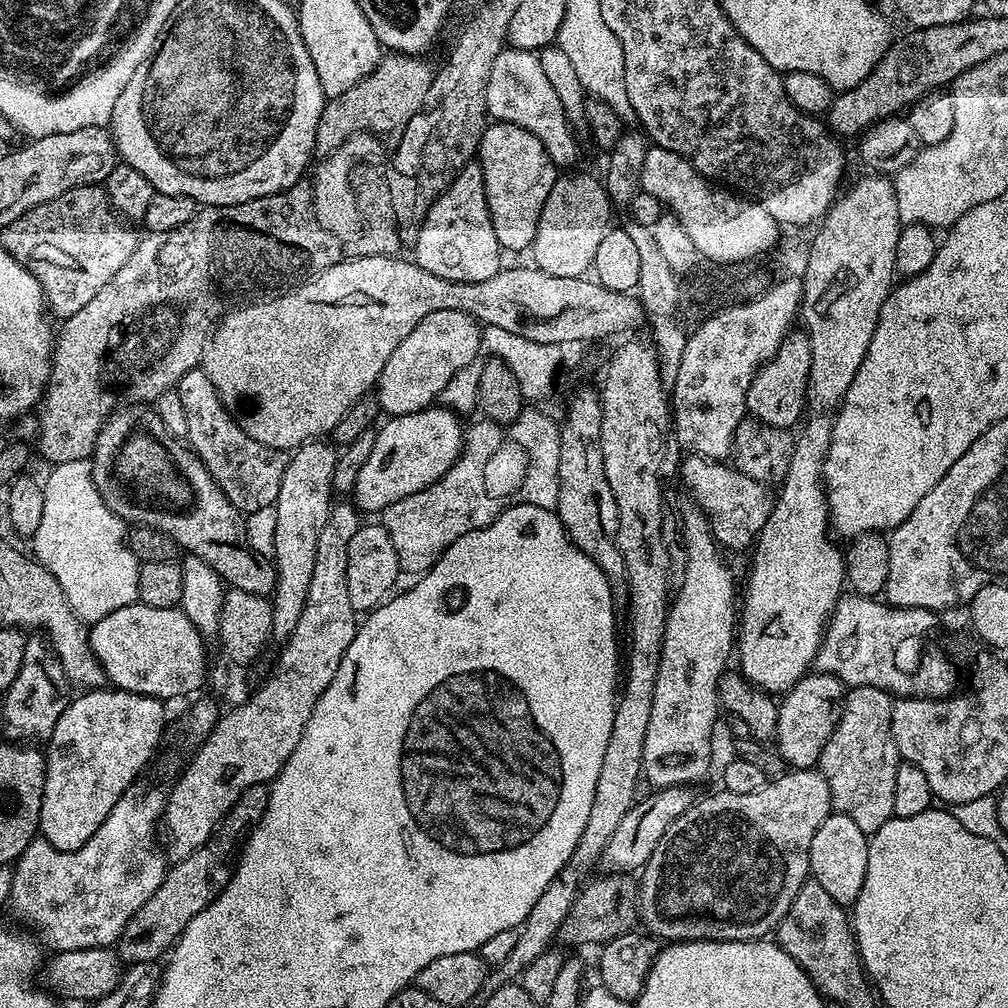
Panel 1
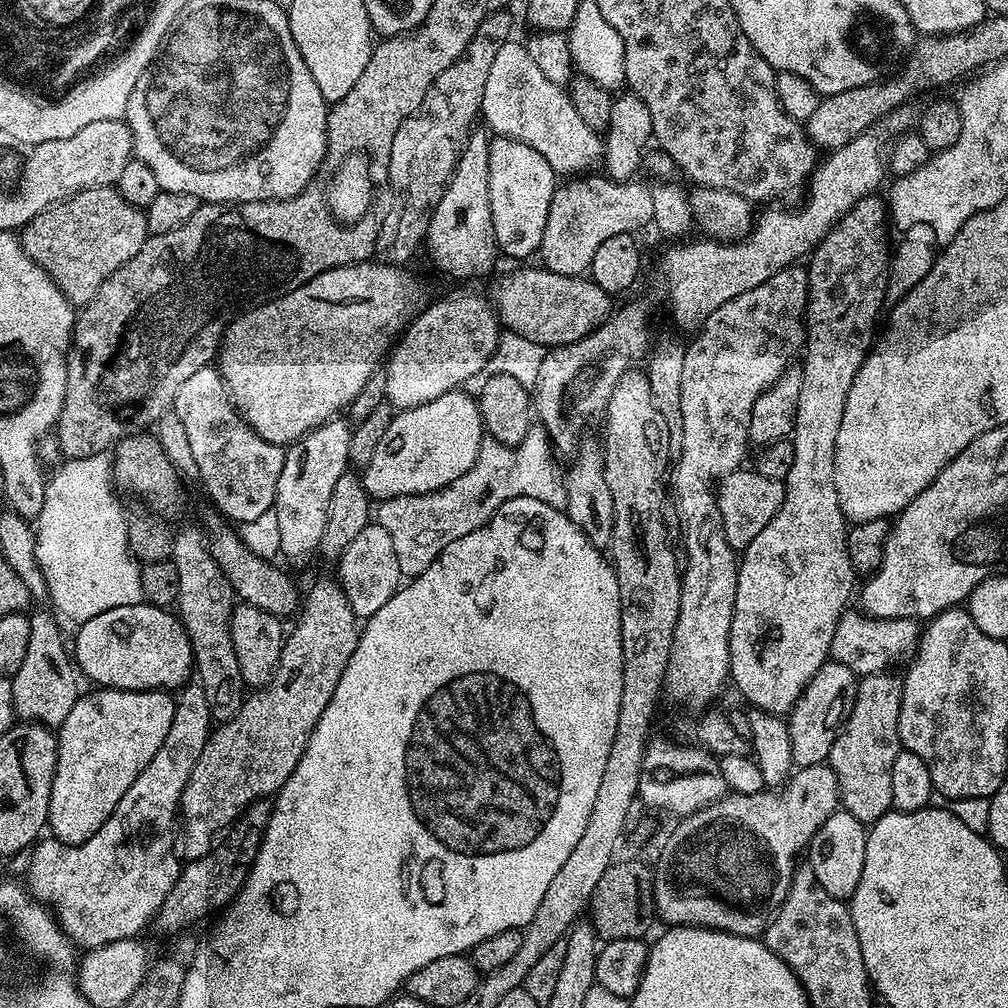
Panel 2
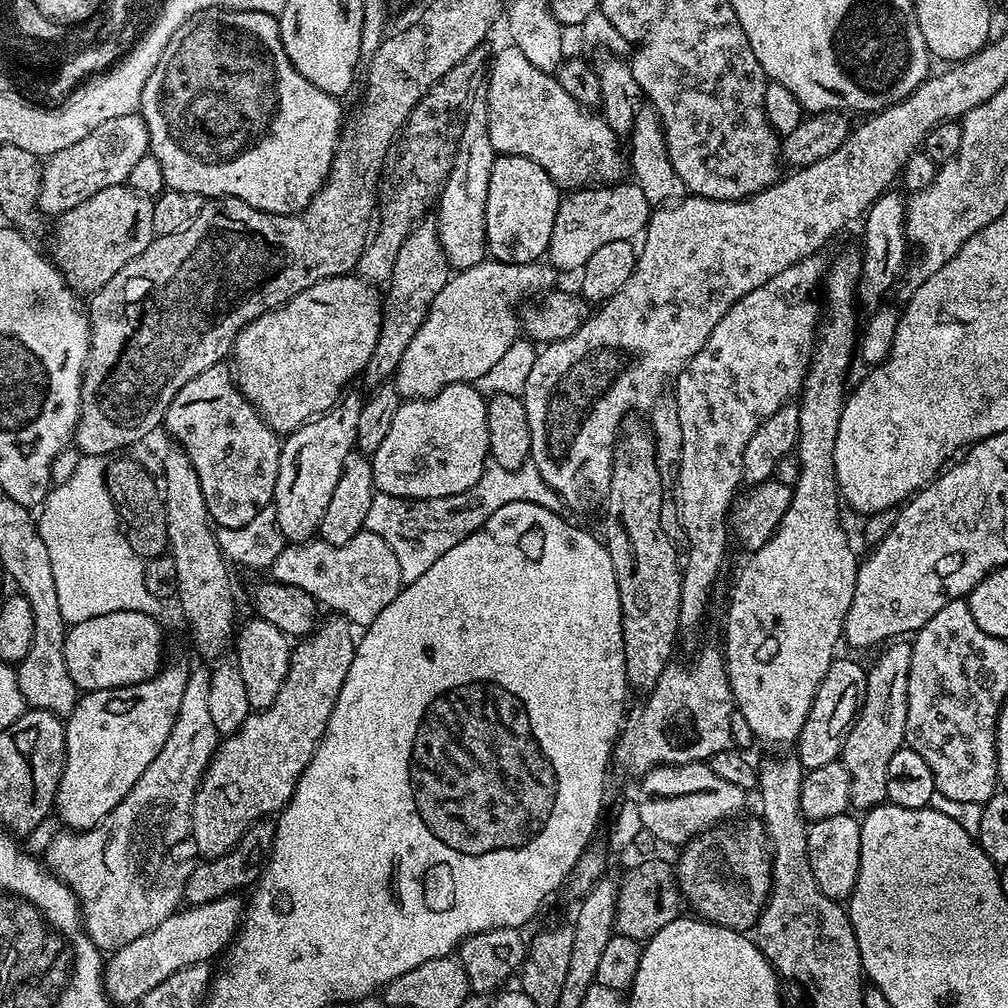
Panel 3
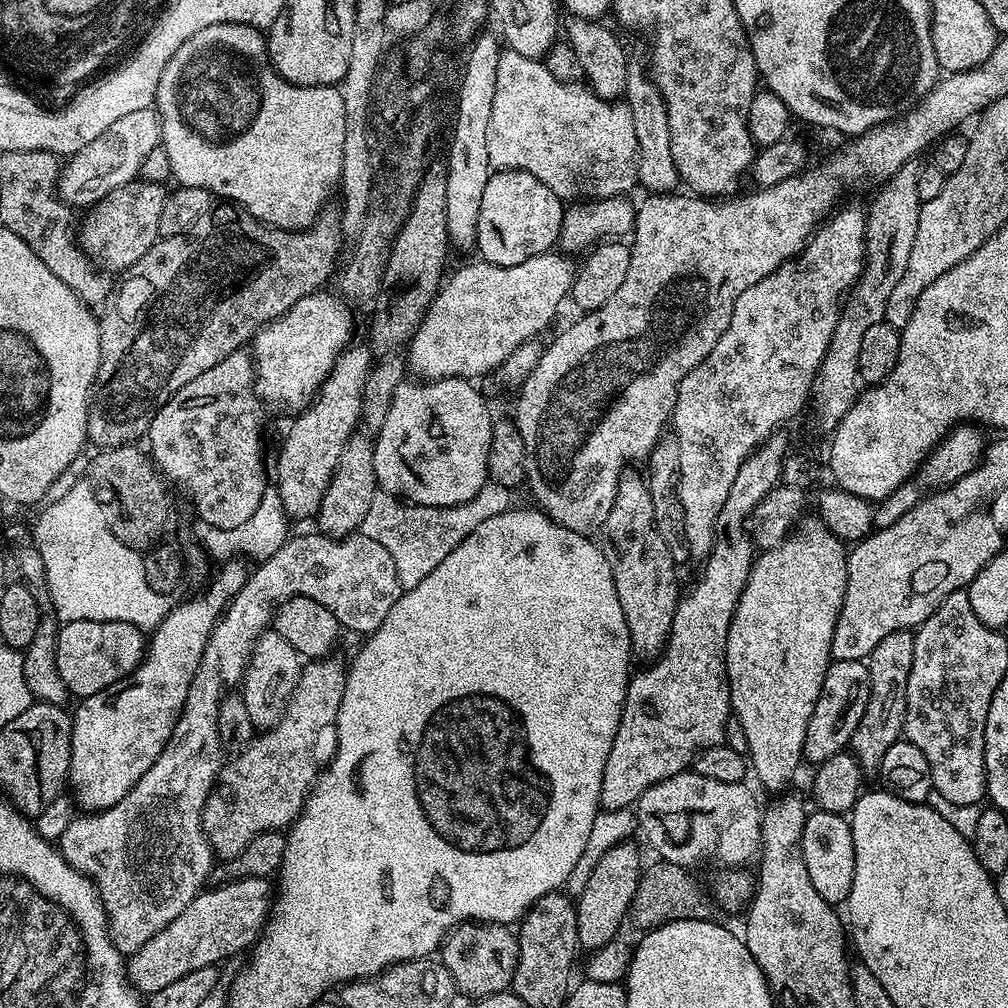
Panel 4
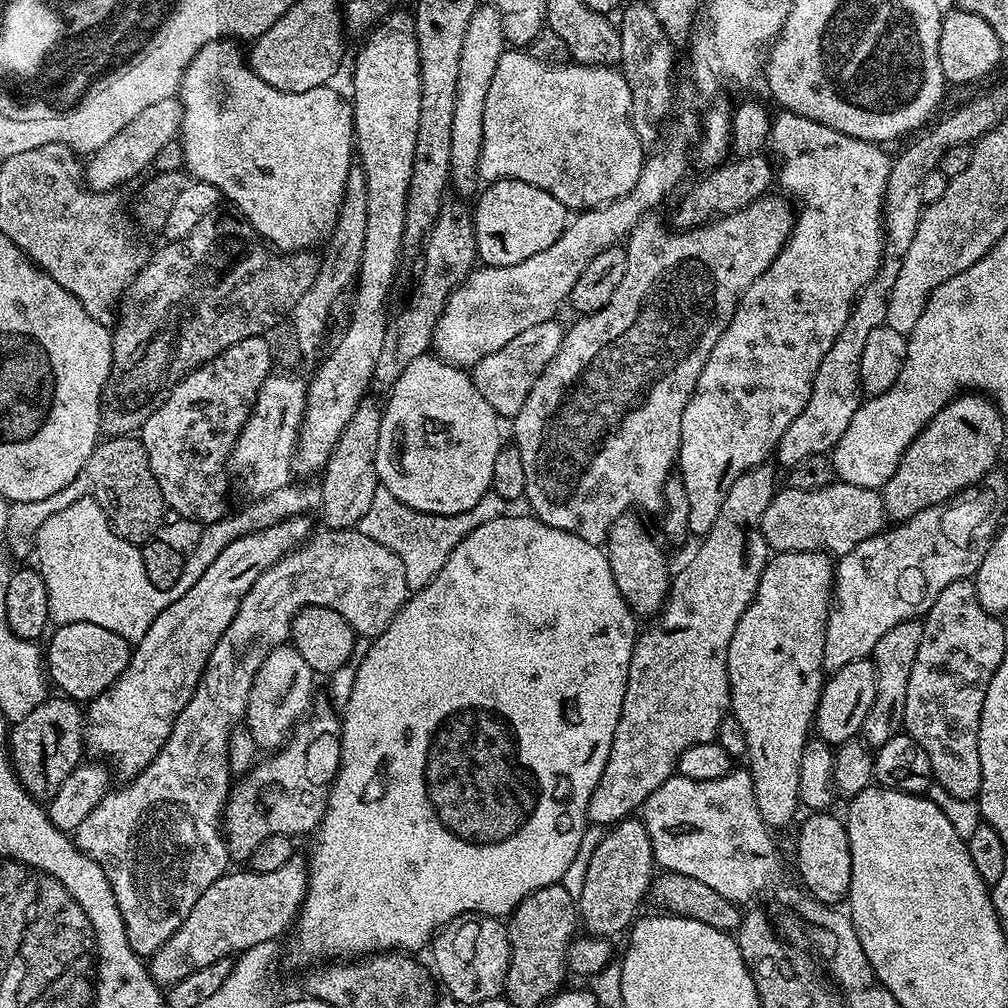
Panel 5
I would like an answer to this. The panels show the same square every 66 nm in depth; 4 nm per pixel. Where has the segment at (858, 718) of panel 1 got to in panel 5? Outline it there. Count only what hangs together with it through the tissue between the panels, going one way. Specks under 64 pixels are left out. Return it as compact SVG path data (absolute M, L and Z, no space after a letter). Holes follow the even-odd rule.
M919 619L898 622L894 630L886 630L874 646L871 661L876 668L876 693L874 706L866 714L862 729L862 739L873 749L881 748L890 738L901 735L906 714L906 686L910 686L910 670L914 670L914 658L918 658L918 646L924 633L923 623Z

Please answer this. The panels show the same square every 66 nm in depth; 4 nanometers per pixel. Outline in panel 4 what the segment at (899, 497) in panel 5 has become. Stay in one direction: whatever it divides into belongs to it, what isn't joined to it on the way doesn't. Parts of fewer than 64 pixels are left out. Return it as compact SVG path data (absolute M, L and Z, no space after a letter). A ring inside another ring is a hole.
M976 426L957 427L939 447L929 454L927 460L920 465L913 479L907 480L898 491L890 494L875 505L875 527L885 528L886 526L894 526L894 522L898 522L898 518L902 518L902 514L910 514L913 506L920 503L922 499L920 488L928 488L924 490L948 488L954 482L961 480L966 474L973 472L980 464L980 461L983 460L986 447L986 439L984 440L984 436L980 432L983 431Z

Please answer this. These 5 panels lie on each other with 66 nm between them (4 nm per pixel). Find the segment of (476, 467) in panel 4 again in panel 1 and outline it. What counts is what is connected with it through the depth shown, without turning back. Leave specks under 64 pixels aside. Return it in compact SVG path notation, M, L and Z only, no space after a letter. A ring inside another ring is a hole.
M445 406L385 419L376 432L374 451L358 473L354 489L357 509L364 514L383 513L394 502L402 502L402 498L410 498L443 478L464 451L466 428L460 421L461 417Z

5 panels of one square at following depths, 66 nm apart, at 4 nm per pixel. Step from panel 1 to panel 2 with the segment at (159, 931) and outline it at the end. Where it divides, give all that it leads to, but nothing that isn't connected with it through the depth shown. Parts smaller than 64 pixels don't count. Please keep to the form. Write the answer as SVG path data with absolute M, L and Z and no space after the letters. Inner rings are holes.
M267 799L255 800L247 810L241 812L240 819L227 829L224 844L222 840L202 858L187 861L181 867L180 877L174 882L170 894L166 894L166 902L162 902L156 911L154 928L160 932L178 932L206 919L211 912L219 913L227 908L246 882L271 813L272 806Z

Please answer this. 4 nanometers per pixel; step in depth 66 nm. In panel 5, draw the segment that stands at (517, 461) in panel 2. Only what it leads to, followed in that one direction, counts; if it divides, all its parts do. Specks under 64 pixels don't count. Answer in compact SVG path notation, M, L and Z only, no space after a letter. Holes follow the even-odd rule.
M377 486L374 490L374 498L370 502L370 510L362 514L358 530L366 534L366 538L374 538L374 542L382 542L386 550L394 550L394 554L402 558L402 566L406 566L406 582L409 589L419 590L425 588L436 577L438 570L442 570L442 566L446 566L446 558L450 558L454 546L458 546L458 542L462 542L466 534L478 530L478 526L494 518L505 515L505 512L506 502L493 491L489 491L488 495L482 497L478 506L470 506L470 510L462 514L439 516L414 510L398 502L398 498L390 494L390 490Z

